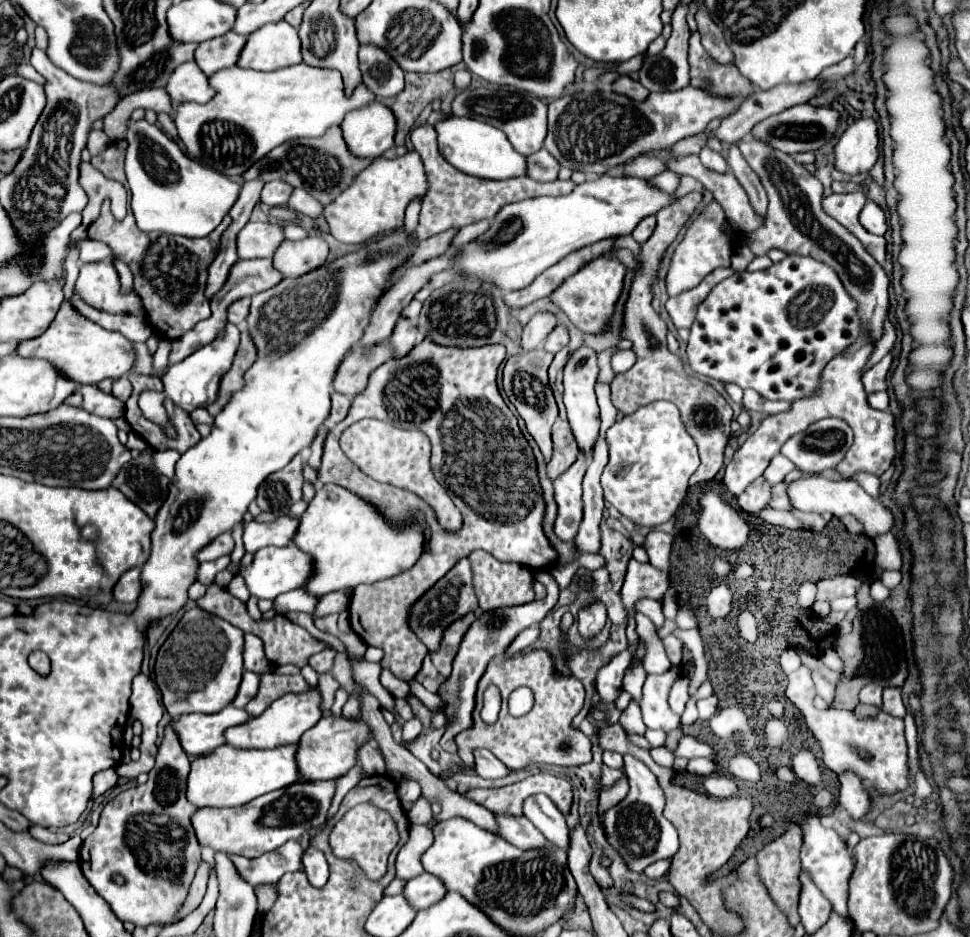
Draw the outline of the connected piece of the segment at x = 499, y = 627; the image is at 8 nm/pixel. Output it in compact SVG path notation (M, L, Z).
M550 578L548 580L548 596L544 600L534 600L530 604L522 604L522 606L512 606L512 608L500 608L500 610L494 610L494 612L484 612L482 618L478 618L470 630L466 632L462 644L460 644L460 650L454 658L454 668L452 668L452 676L446 680L440 696L442 700L446 702L446 708L444 708L444 714L450 716L450 724L448 724L448 730L446 734L442 736L444 740L444 748L456 748L456 742L454 742L454 734L460 732L460 730L466 730L466 728L472 728L472 710L476 706L476 688L478 688L478 680L482 678L488 662L496 656L502 656L502 652L510 646L510 642L524 630L524 628L530 628L534 624L538 624L558 602L558 586L556 582Z

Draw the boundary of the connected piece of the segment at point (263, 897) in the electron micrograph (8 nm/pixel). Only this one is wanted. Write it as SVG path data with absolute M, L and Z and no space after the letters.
M264 884L256 890L256 896L258 896L258 912L266 914L272 908L272 904L276 902L276 886Z

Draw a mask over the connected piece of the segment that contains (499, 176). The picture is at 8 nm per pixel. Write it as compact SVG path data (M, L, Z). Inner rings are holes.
M450 116L436 124L436 132L438 132L440 152L444 154L444 158L452 166L456 166L458 170L470 176L478 176L486 180L508 180L516 176L526 176L526 156L518 154L508 142L506 134L502 130L496 130L494 126L476 122L472 118Z

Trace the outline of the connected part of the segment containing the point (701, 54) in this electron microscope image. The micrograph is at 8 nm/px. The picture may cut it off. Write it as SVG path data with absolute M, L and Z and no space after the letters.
M694 32L690 36L690 84L698 86L716 96L732 96L746 98L756 86L738 74L734 66L722 66L714 62L708 52L700 44L700 34Z

